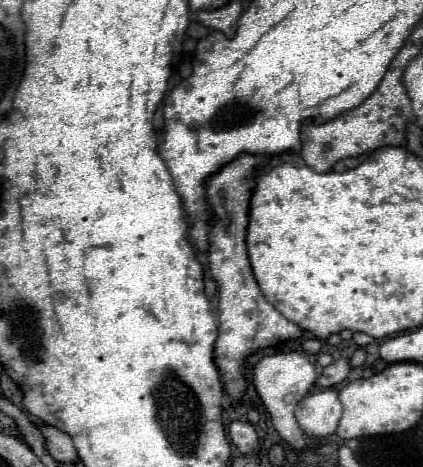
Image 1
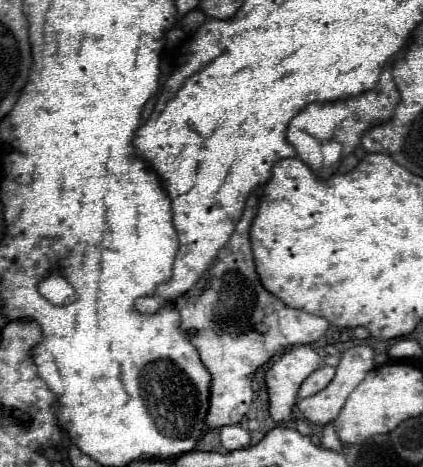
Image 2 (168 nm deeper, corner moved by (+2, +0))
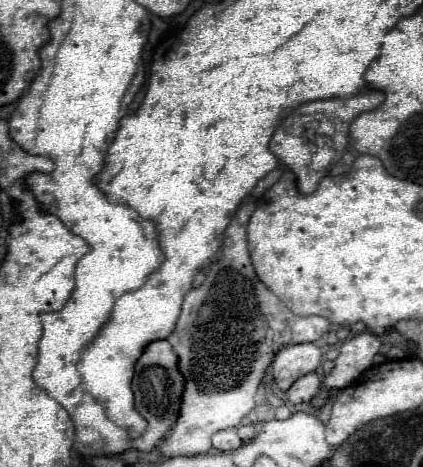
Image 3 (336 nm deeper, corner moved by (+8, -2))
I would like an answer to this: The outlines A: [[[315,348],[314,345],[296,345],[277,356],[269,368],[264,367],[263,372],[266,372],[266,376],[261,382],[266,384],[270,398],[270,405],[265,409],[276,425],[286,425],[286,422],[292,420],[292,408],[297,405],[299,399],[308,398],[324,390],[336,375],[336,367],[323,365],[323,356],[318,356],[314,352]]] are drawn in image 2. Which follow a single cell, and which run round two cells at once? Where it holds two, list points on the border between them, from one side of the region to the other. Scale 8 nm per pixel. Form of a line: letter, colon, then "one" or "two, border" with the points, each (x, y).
A: two, border (322, 365), (301, 384), (297, 392), (299, 398)

